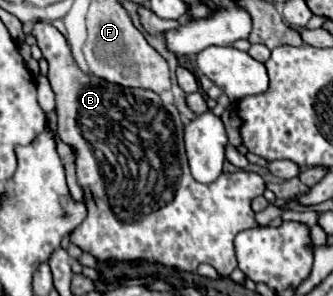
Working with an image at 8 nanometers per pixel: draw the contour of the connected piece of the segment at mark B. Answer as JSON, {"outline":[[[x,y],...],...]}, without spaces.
{"outline":[[[35,23],[33,27],[33,35],[37,39],[37,45],[39,49],[43,51],[43,57],[49,61],[49,81],[51,81],[51,87],[57,95],[57,123],[59,123],[59,135],[61,139],[71,145],[75,151],[77,151],[77,181],[85,193],[85,205],[87,205],[87,219],[73,231],[71,235],[71,243],[79,245],[83,251],[95,255],[99,261],[105,261],[105,259],[125,259],[125,261],[131,261],[131,259],[147,259],[147,261],[155,261],[155,263],[163,263],[167,267],[175,267],[175,269],[181,269],[181,271],[195,271],[199,263],[209,263],[211,267],[217,269],[217,273],[221,277],[229,277],[233,273],[233,269],[237,267],[237,259],[235,259],[235,251],[233,251],[233,239],[239,231],[245,231],[245,229],[251,229],[251,227],[257,227],[255,223],[255,213],[251,211],[251,201],[253,197],[257,195],[263,195],[265,191],[265,181],[261,179],[261,175],[257,173],[249,173],[249,171],[235,171],[235,173],[221,173],[217,181],[209,183],[209,185],[203,185],[199,181],[193,179],[191,171],[189,171],[189,163],[187,163],[187,155],[185,155],[185,149],[183,149],[183,123],[181,123],[181,117],[179,117],[179,111],[175,105],[165,105],[157,93],[153,91],[147,91],[147,89],[129,89],[129,87],[121,87],[121,85],[113,85],[113,83],[105,83],[101,79],[95,79],[95,77],[89,77],[85,75],[73,55],[71,55],[71,47],[67,45],[65,37],[51,25],[47,23]]]}

